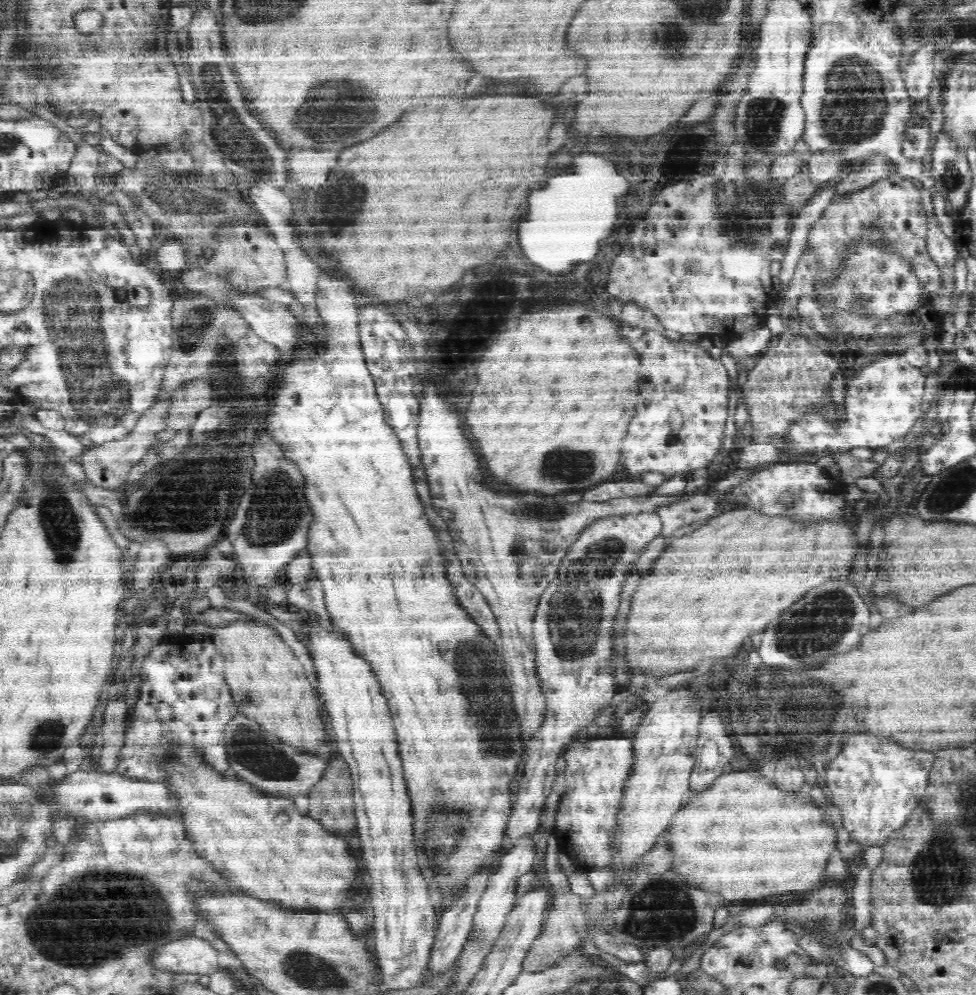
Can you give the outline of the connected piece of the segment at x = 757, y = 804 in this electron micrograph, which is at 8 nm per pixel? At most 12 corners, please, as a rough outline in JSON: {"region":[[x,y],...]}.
{"region":[[725,772],[676,812],[673,868],[746,901],[820,886],[828,810]]}

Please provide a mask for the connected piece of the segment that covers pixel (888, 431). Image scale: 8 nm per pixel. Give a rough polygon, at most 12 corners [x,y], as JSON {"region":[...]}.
{"region":[[902,354],[847,372],[846,422],[819,416],[782,444],[886,447],[921,414],[926,376]]}

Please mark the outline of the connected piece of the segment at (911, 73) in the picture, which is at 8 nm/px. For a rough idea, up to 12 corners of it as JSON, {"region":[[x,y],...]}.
{"region":[[934,40],[918,51],[903,78],[919,108],[934,90]]}

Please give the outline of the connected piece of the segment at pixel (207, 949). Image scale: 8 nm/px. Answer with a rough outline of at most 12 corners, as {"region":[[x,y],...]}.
{"region":[[190,935],[154,954],[156,967],[208,975],[220,968],[212,941]]}

